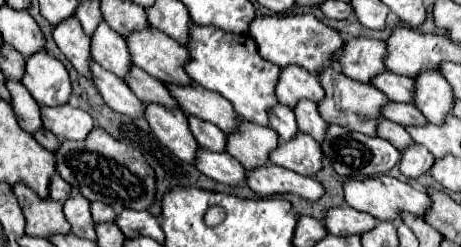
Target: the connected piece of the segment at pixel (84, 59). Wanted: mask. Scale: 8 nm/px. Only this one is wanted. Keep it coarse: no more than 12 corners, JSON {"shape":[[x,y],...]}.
{"shape":[[77,18],[55,26],[59,50],[91,80],[91,38]]}

